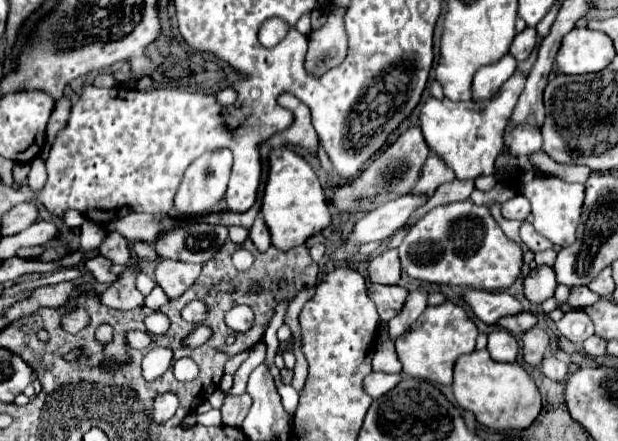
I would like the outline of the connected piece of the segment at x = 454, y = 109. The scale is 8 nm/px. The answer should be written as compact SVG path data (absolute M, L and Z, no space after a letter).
M515 70L515 74L501 86L501 90L483 102L451 102L447 98L437 100L433 96L421 108L421 130L427 146L437 154L453 172L457 180L475 180L495 172L495 158L501 152L505 120L511 116L519 94L523 92L527 74Z

